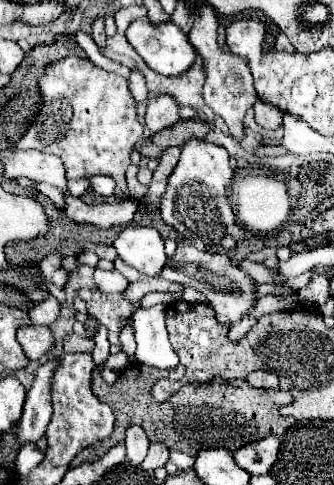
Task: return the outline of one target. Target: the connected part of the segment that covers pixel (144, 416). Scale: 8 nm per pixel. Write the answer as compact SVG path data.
M133 364L119 374L119 378L123 378L123 394L129 394L129 400L103 400L113 408L117 418L115 432L107 440L109 446L123 442L123 432L129 426L139 424L151 442L163 442L169 450L179 450L189 456L197 456L201 448L235 450L251 440L259 440L269 434L283 434L293 426L293 418L279 414L279 406L289 404L293 400L289 392L259 390L249 386L245 380L215 380L203 384L185 384L167 402L159 404L151 396L151 386L163 376L167 376L167 372L155 370L145 364Z

